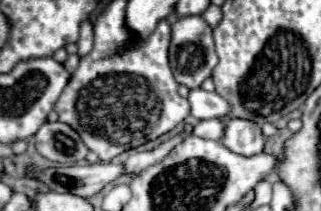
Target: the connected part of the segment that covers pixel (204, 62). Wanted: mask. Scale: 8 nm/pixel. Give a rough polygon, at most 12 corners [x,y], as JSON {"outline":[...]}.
{"outline":[[201,16],[171,26],[175,80],[199,88],[217,66],[213,30]]}

